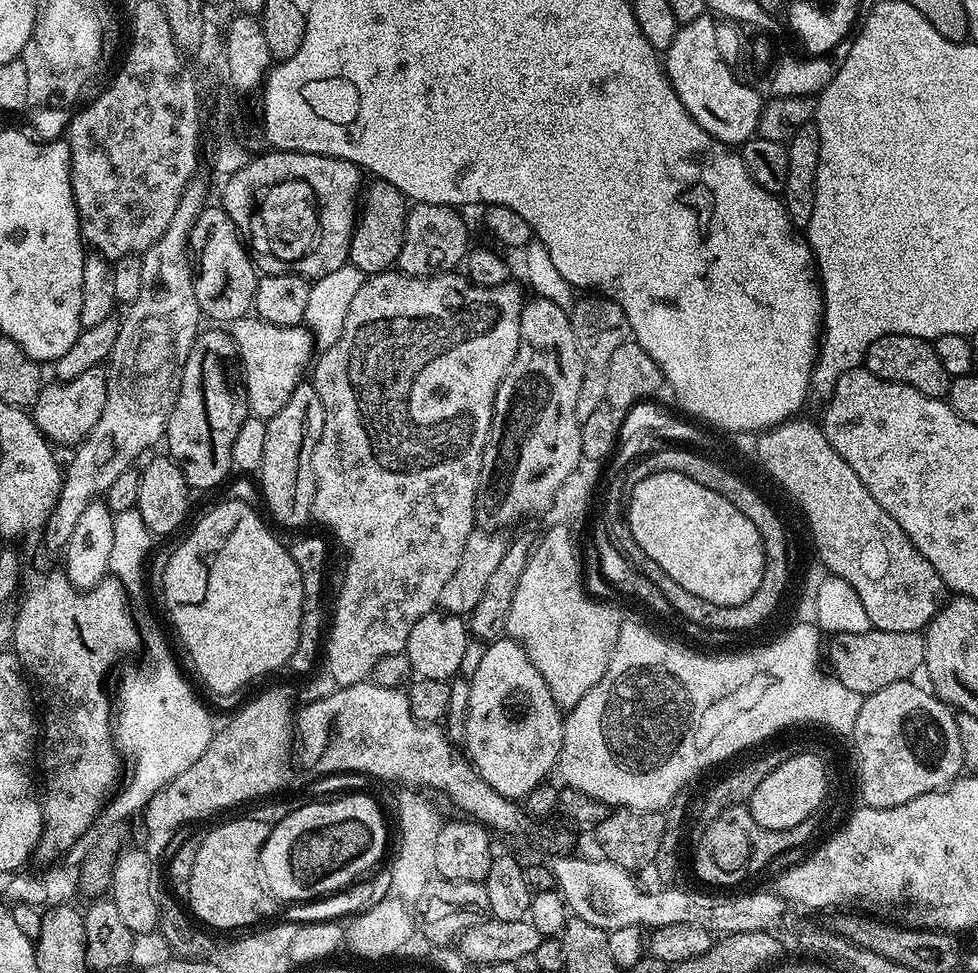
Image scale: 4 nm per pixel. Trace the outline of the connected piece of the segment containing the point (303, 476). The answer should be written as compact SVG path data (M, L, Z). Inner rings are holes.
M311 382L300 383L290 394L290 402L266 421L266 446L262 449L258 479L273 518L288 528L296 528L312 516L316 489L312 448L322 438L323 425L322 398L318 398L318 390Z

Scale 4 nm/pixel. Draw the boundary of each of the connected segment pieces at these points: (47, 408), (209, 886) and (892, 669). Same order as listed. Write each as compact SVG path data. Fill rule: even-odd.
M103 367L86 370L73 380L45 383L34 405L34 419L42 435L53 445L76 446L94 430L106 405L107 371ZM36 411L36 412L35 412Z
M247 818L228 820L205 834L197 846L197 858L190 871L189 894L186 899L191 914L202 923L231 925L256 919L267 921L278 901L264 882L260 870L260 851L268 837L270 827L263 822Z
M871 627L862 634L835 634L829 640L832 641L829 644L827 641L826 644L826 664L831 675L840 680L846 690L854 690L861 697L882 690L882 686L890 686L899 680L912 680L915 672L919 673L924 667L924 637L920 632L891 632Z

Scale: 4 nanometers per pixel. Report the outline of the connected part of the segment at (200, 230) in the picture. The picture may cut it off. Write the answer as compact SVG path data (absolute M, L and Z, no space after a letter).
M206 206L202 214L198 214L198 222L194 222L194 230L188 239L190 255L194 265L194 294L198 298L198 306L205 317L208 316L212 322L231 322L249 315L253 311L252 299L258 279L258 268L242 239L236 224L230 218L230 214L223 206Z

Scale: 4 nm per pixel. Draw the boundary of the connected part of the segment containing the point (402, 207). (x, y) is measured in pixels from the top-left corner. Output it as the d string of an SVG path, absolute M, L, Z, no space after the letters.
M373 179L358 204L356 223L348 241L348 263L365 274L389 271L402 250L409 201L390 182Z

